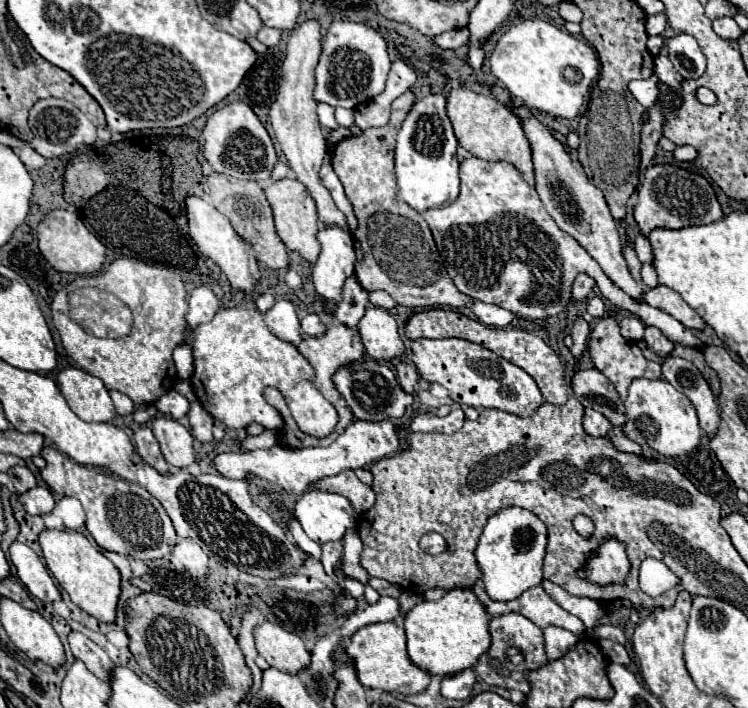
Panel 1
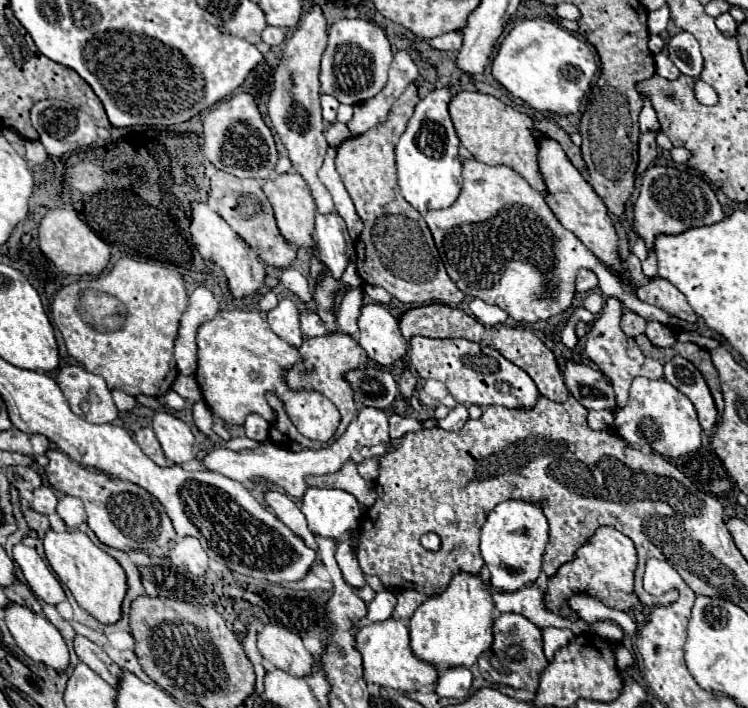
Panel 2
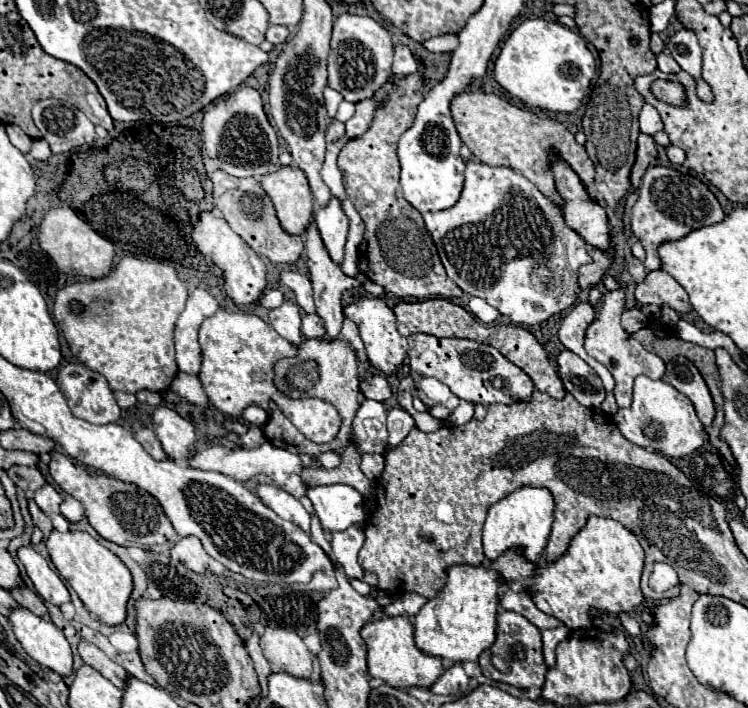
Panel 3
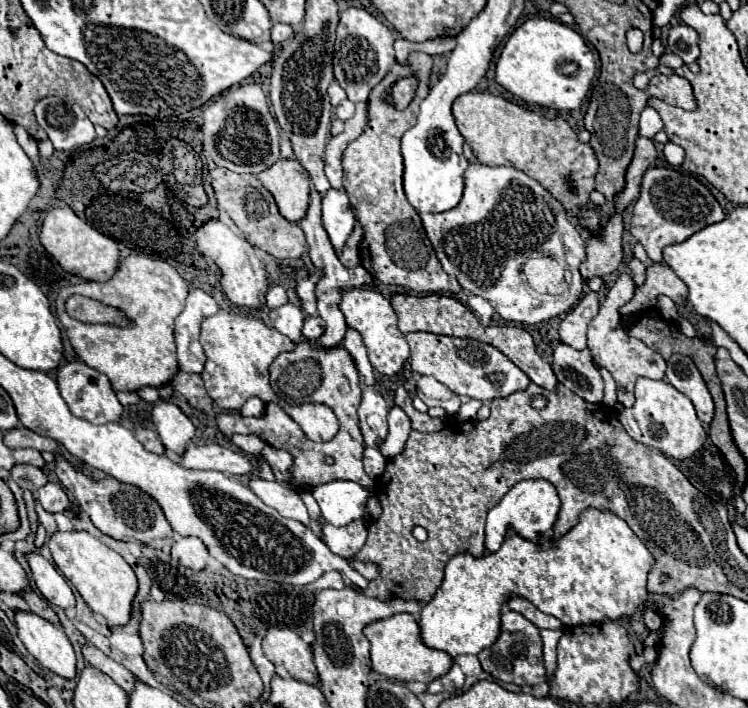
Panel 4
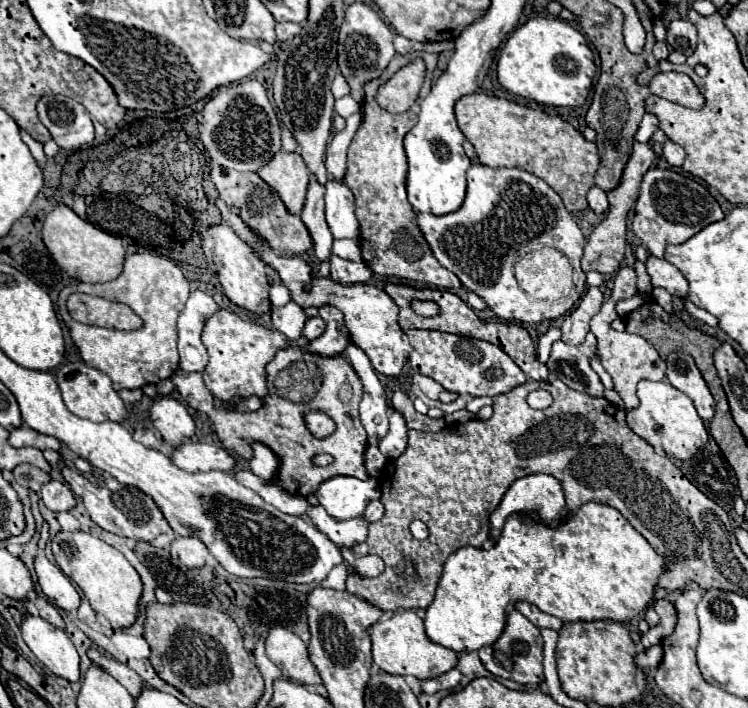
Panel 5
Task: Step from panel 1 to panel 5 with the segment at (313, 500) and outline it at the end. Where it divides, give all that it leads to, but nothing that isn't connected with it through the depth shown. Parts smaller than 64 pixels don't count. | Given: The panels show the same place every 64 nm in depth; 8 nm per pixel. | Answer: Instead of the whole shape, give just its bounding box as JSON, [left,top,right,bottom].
[316,476,382,520]

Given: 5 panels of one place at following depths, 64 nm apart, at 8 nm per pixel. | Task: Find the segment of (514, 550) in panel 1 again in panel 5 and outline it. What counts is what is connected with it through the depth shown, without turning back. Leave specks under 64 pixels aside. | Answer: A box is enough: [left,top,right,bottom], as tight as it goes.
[490,474,566,540]

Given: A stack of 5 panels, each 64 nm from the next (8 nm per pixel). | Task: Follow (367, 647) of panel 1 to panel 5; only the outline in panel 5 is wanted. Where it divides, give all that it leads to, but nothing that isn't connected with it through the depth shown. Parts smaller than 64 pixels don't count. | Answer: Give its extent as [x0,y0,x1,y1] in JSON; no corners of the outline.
[368,610,458,680]

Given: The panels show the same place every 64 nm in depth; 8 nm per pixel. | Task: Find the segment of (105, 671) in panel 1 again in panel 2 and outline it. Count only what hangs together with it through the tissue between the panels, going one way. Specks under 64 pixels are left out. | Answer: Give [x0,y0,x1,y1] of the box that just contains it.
[74,636,122,686]

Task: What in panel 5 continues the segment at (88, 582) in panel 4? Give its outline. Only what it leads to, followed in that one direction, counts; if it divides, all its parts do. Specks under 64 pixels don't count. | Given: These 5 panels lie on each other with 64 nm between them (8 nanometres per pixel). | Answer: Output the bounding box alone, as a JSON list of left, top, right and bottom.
[52,530,144,628]

